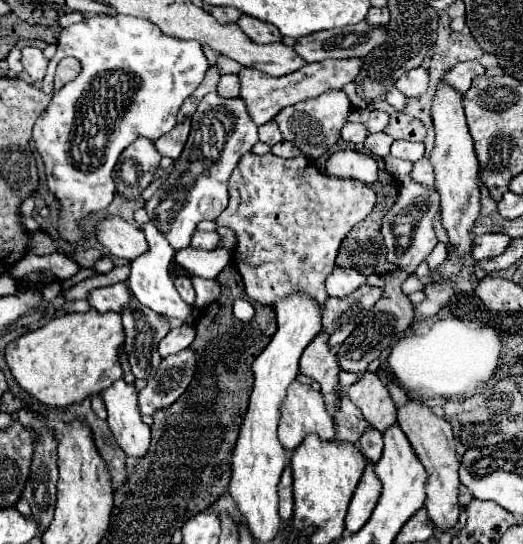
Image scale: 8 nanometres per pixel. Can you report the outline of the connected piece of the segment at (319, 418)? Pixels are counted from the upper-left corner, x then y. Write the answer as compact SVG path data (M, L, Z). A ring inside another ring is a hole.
M294 380L288 386L288 394L280 406L278 438L286 450L294 450L308 434L318 434L322 440L334 440L334 422L324 406L324 396L310 384L300 384L298 380Z

